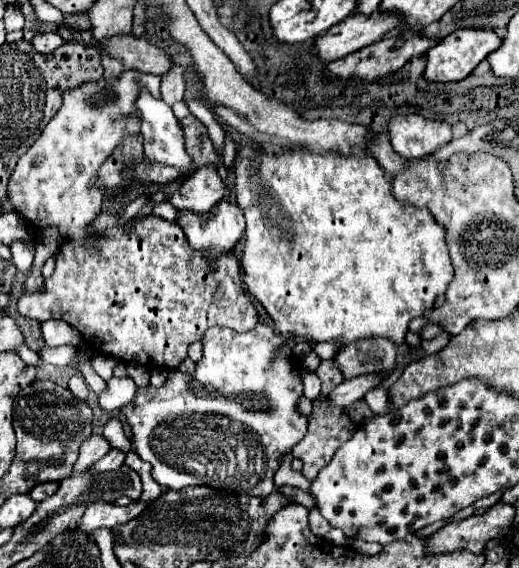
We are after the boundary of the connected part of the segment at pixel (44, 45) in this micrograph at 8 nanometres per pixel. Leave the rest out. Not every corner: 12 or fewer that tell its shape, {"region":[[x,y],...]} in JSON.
{"region":[[35,33],[35,51],[53,53],[63,45],[59,33]]}

